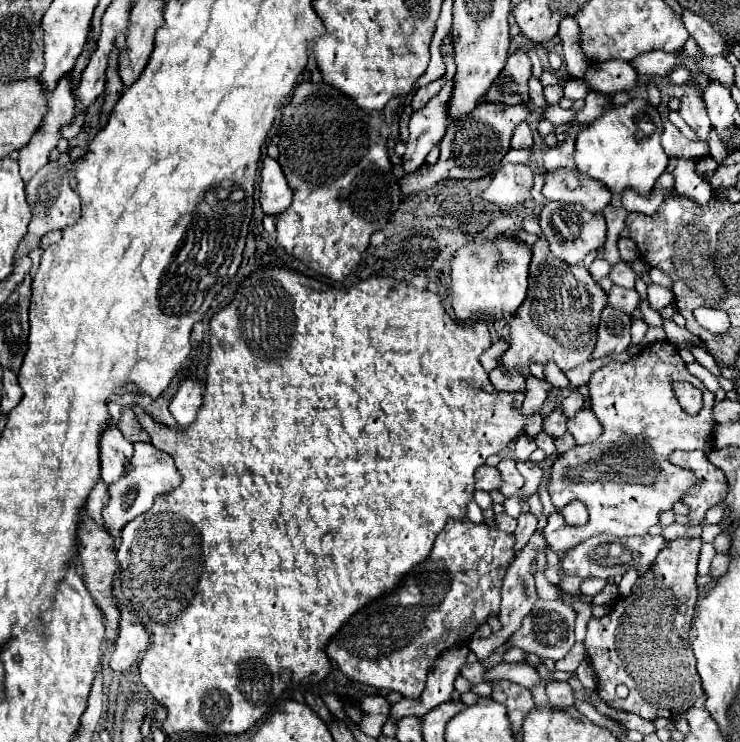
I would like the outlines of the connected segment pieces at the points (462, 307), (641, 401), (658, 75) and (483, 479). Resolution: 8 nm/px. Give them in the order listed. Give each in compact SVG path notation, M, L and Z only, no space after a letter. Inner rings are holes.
M480 237L462 245L450 261L452 307L460 321L474 319L480 313L504 315L508 321L522 305L528 291L528 265L532 247L516 237ZM484 241L484 243L476 243Z
M668 341L664 343L652 343L640 351L638 357L630 359L628 363L608 363L606 367L598 369L590 379L590 397L592 397L592 411L602 421L602 435L588 445L576 445L574 449L562 453L552 463L550 475L548 475L548 491L552 497L552 503L556 507L554 513L548 515L548 525L544 529L546 539L554 551L568 551L572 545L578 545L580 541L586 541L592 535L598 533L612 533L616 537L628 537L628 535L646 535L652 525L658 523L658 517L662 511L672 509L676 501L692 487L692 473L688 469L680 469L668 461L670 453L680 450L700 449L710 453L713 448L712 405L714 405L714 393L708 391L702 381L686 371L684 361L680 359L676 347ZM674 381L686 381L702 391L704 401L702 409L696 417L690 417L678 403L672 391ZM570 501L582 501L588 509L588 523L586 525L568 525L560 513L562 507L566 507Z
M652 51L650 55L644 53L632 61L632 67L638 73L644 73L656 81L666 77L676 65L678 65L678 55L676 53L664 53L664 51Z
M482 465L480 469L476 469L476 485L474 489L482 489L482 491L494 491L500 485L500 473L496 467L488 467Z

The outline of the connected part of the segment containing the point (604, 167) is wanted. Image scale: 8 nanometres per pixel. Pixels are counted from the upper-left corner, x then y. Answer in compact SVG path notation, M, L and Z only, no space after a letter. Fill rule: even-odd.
M634 97L624 105L608 105L600 117L578 131L574 153L576 167L580 173L606 183L610 191L622 193L630 187L640 195L648 195L668 163L660 143L662 133L664 125L660 113L648 99Z

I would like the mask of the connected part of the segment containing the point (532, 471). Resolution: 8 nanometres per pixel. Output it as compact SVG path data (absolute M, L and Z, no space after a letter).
M518 461L518 471L526 477L526 485L520 489L522 493L536 493L542 481L542 469L534 461Z

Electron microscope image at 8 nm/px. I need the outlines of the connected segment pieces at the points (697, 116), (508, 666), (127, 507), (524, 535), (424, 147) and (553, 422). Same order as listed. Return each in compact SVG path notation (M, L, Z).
M688 83L682 97L680 97L680 117L698 133L698 137L702 141L706 139L706 135L712 129L704 99L702 99L702 91L694 83Z
M518 661L518 663L500 663L494 669L486 672L484 681L491 682L494 679L508 679L518 685L524 685L532 689L534 685L540 683L540 675L528 661Z
M136 443L134 457L124 471L124 479L118 479L108 485L110 499L108 499L106 507L102 509L102 517L104 517L104 523L110 531L110 535L114 539L120 539L120 531L124 529L124 525L128 521L132 521L138 515L142 515L144 511L148 511L158 495L172 493L172 489L176 489L176 485L180 485L180 473L176 469L172 457L164 451L158 451L152 443Z
M526 513L526 515L520 515L518 517L518 529L516 529L516 543L514 543L514 555L518 555L526 545L528 545L528 539L532 537L532 533L536 533L536 517L532 513Z
M448 79L442 91L436 97L432 97L422 109L414 111L412 119L409 120L409 139L402 165L408 173L422 167L426 155L444 137L448 127L448 103L452 99L452 89L454 79Z
M558 407L543 420L543 431L553 439L561 437L567 431L567 418L562 409Z

